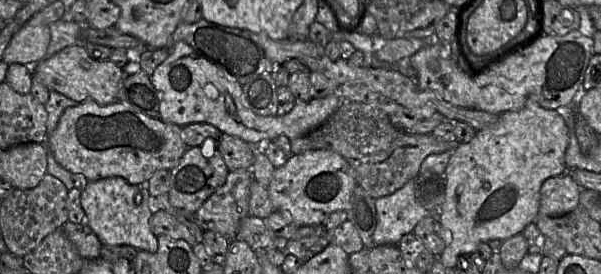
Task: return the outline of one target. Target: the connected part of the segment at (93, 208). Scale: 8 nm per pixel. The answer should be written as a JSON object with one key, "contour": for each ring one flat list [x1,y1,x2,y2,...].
{"contour":[[110,177,91,181,81,194,85,223,98,236,103,245,131,246,137,250,155,252,158,237,151,227,154,205,146,185,132,185,122,177]]}

